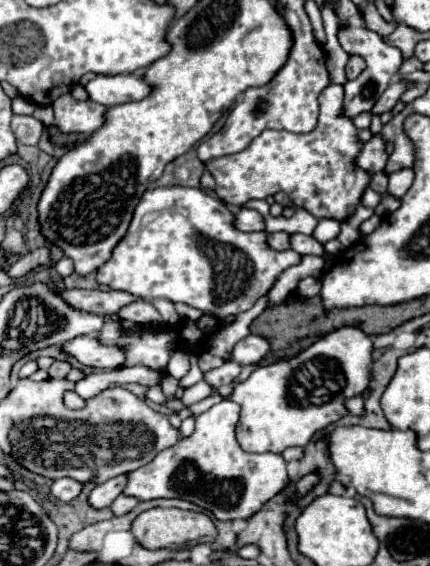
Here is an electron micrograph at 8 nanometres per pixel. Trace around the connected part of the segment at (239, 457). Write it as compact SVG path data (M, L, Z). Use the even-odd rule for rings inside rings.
M224 399L224 401L216 403L214 407L210 407L206 413L196 417L196 429L190 437L182 437L174 447L160 451L148 465L128 473L128 483L124 487L124 495L136 497L138 501L160 499L160 497L186 499L186 501L196 503L202 509L214 513L214 517L220 521L248 519L254 513L258 513L272 497L276 497L278 493L282 493L288 487L290 479L286 475L286 461L282 459L282 455L278 455L278 453L248 453L240 447L236 433L234 433L238 417L240 417L240 405L230 401L230 399ZM192 461L194 461L198 473L202 475L198 479L194 493L192 493Z

